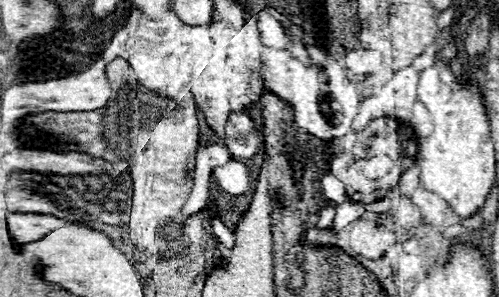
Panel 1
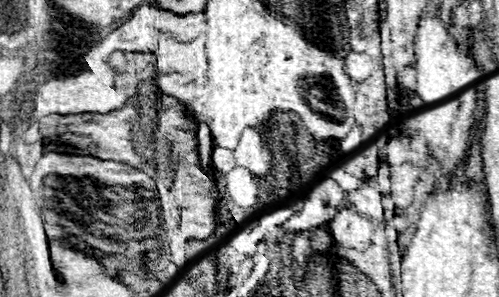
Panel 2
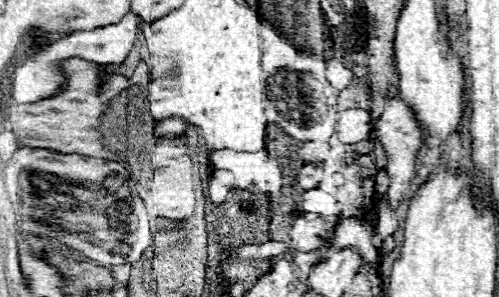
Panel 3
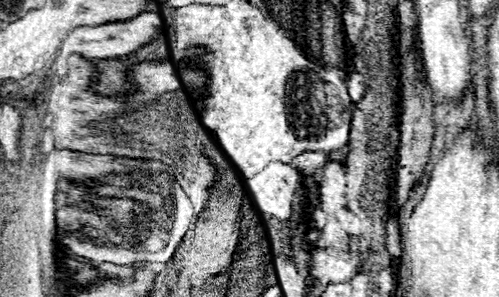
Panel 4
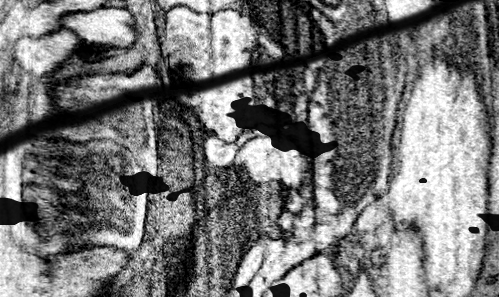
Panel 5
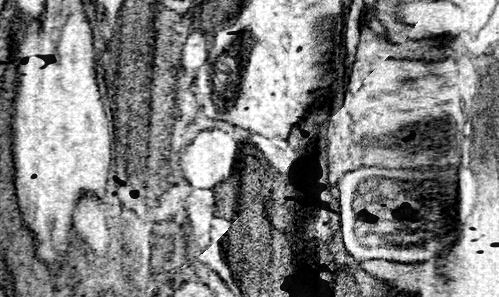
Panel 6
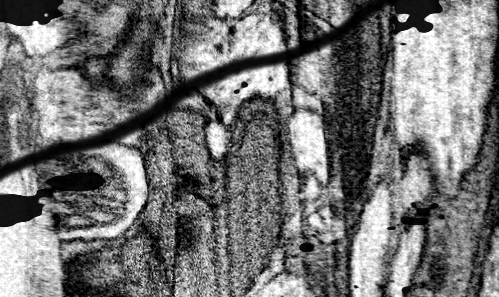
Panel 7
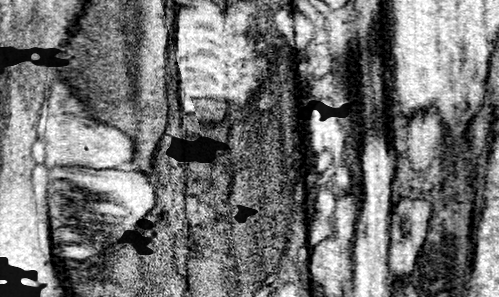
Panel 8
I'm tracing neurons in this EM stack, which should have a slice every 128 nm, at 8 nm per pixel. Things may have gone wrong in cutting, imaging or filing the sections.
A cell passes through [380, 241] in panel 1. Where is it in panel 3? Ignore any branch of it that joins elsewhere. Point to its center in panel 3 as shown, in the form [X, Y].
[335, 276]

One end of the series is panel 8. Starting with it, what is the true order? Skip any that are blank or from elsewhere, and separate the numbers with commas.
8, 7, 6, 5, 4, 3, 2, 1

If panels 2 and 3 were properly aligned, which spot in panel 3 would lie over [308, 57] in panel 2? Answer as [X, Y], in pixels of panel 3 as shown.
[295, 62]

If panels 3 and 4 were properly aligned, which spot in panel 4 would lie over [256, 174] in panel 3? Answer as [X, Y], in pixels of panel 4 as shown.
[269, 187]

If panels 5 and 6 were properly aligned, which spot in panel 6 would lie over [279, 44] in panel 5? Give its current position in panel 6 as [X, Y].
[231, 23]

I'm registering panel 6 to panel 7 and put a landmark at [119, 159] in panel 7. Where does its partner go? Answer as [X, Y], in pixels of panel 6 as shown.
[364, 180]

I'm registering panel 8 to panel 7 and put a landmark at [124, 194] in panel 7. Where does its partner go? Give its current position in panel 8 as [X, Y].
[132, 213]

